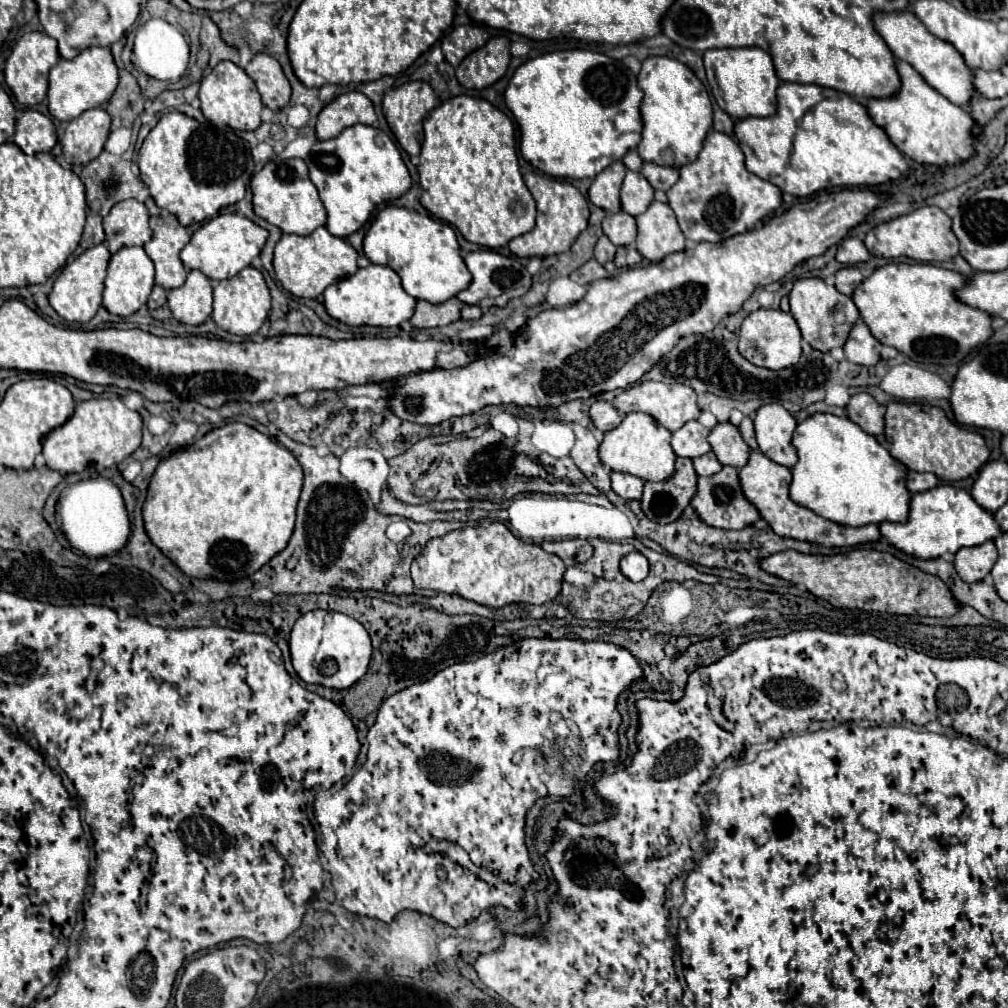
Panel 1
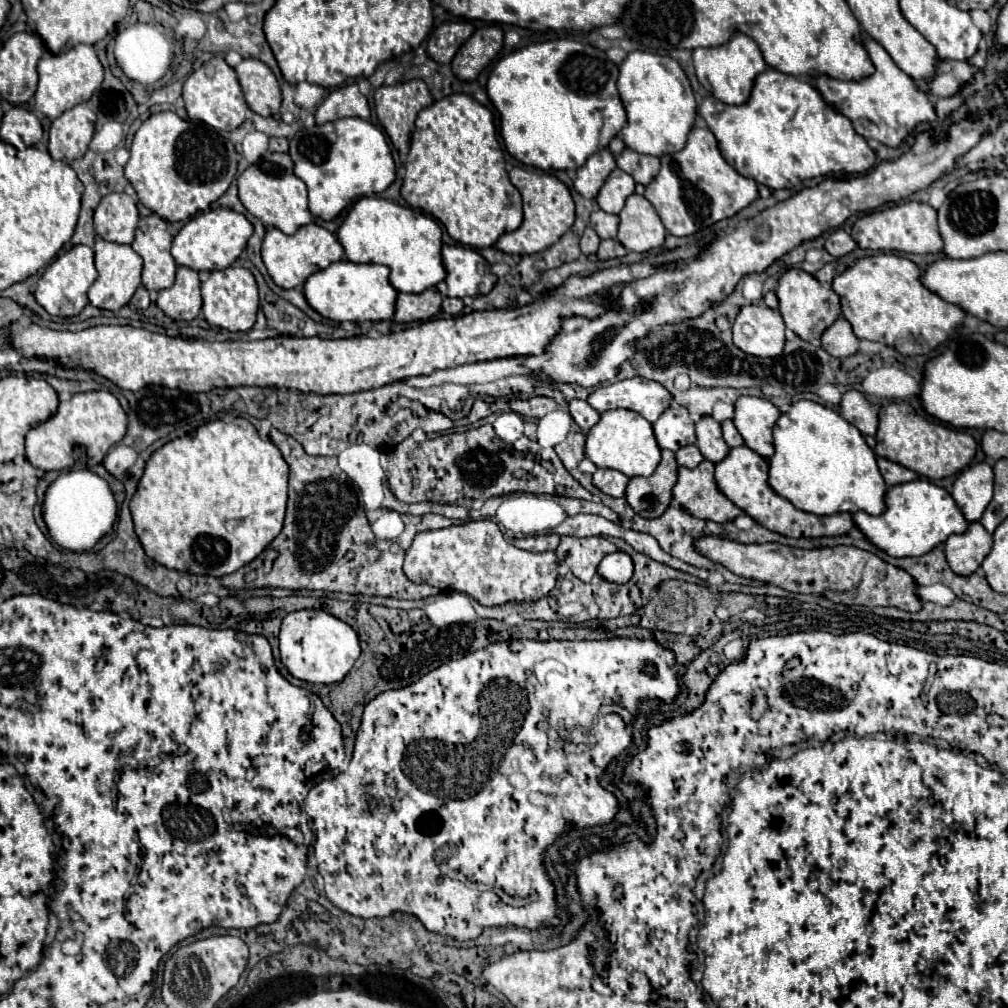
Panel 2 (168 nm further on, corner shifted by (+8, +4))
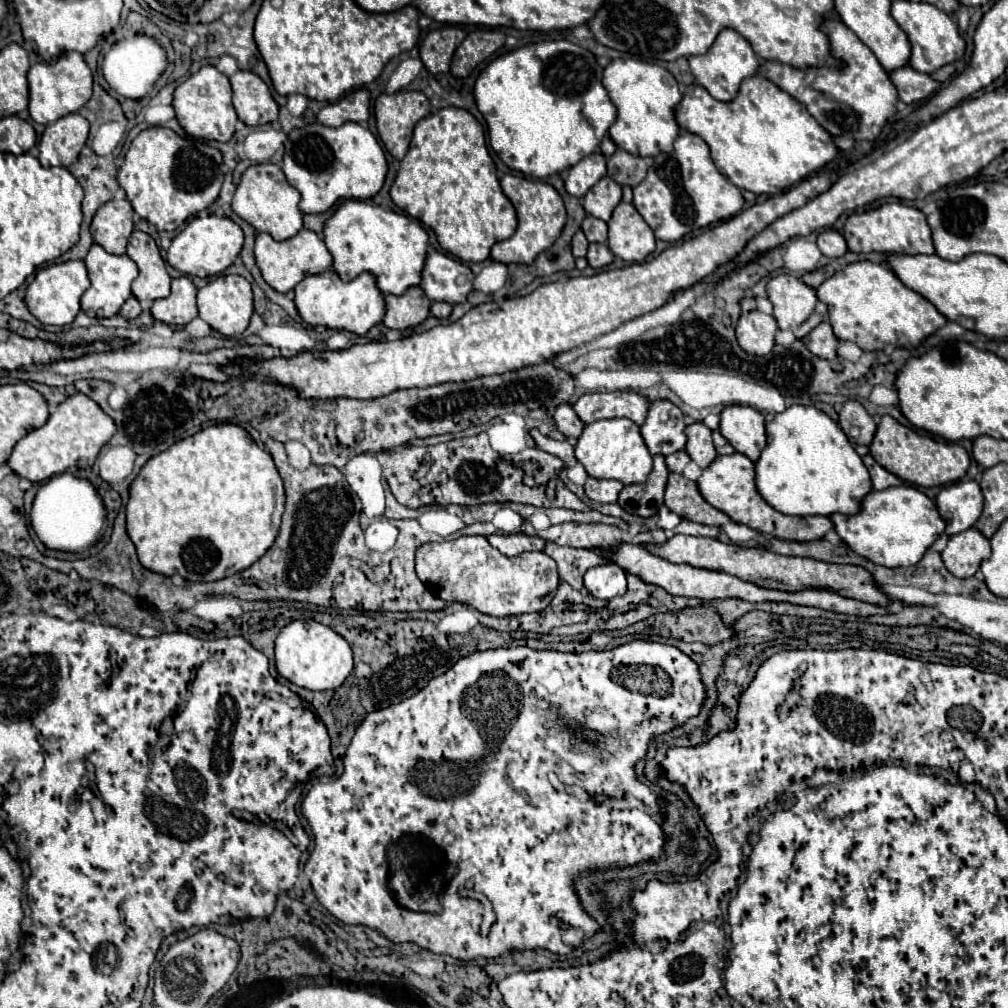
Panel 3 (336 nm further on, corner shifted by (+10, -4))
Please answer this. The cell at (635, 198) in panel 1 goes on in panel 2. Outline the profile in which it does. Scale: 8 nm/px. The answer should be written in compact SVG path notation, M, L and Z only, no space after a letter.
M615 168L603 182L595 202L599 204L601 210L609 214L619 214L619 210L625 206L627 196L633 194L633 188L635 188L635 180L627 172Z

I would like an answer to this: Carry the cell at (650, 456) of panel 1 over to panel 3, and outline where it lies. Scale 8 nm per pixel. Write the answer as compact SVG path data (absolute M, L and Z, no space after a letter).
M627 418L597 420L587 424L575 446L575 458L585 466L589 476L615 478L623 484L645 482L649 470L653 470L653 456L641 438L639 426Z

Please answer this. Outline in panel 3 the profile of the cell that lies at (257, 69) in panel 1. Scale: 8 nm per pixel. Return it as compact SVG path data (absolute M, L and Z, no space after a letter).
M239 70L229 80L233 86L233 106L247 126L265 126L277 120L277 102L255 72Z

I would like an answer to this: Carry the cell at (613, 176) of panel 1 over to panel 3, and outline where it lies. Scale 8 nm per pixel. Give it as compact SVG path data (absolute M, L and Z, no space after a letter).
M595 152L575 164L565 180L567 192L575 198L583 198L605 176L605 162L607 158L601 152Z

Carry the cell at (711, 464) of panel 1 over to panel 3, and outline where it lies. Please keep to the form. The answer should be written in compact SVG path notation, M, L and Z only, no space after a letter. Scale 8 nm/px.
M679 450L679 452L675 452L675 454L669 454L667 458L665 458L665 462L667 462L667 468L671 470L671 472L683 472L683 468L691 462L691 458L689 458L689 454L685 452L685 450Z

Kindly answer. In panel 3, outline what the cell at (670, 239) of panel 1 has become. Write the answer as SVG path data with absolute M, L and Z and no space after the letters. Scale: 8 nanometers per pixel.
M621 202L607 224L609 248L625 262L643 262L655 252L655 234L633 204Z

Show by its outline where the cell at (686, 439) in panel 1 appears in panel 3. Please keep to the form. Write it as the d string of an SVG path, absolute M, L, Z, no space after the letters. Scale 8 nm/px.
M669 400L651 402L649 416L641 426L641 436L651 454L669 456L687 444L683 412Z

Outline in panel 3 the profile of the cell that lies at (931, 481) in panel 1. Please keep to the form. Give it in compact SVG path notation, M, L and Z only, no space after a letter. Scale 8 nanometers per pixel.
M867 454L863 458L869 474L871 474L871 482L873 482L873 488L875 490L885 490L885 488L891 488L891 486L901 486L903 480L899 480L895 474L887 472L883 466L879 466L871 454Z

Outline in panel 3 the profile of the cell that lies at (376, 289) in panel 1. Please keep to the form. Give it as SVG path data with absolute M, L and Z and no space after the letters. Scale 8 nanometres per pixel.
M335 270L307 276L295 286L295 304L307 324L347 330L359 336L365 336L385 318L385 296L381 294L381 290L377 290L377 280L373 278L373 274L365 272L351 282L343 282L341 278L337 278Z

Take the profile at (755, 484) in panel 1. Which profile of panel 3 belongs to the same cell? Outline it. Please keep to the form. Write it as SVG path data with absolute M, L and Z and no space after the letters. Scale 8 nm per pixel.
M739 452L731 456L717 456L713 464L703 470L697 484L699 484L699 492L711 506L731 516L733 522L745 524L757 532L763 532L781 540L791 540L791 542L811 542L811 540L821 540L829 530L833 530L833 522L827 516L809 516L809 518L787 516L777 512L773 506L769 506L757 492L755 464Z

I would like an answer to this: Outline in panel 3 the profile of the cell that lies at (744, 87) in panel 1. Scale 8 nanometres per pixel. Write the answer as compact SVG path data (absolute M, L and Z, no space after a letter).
M727 28L717 36L715 44L709 48L707 54L691 56L689 66L695 76L695 82L699 86L703 86L707 92L711 92L713 98L717 98L721 102L731 102L737 96L741 82L759 72L759 58L755 56L753 48L749 46L749 42L741 34Z

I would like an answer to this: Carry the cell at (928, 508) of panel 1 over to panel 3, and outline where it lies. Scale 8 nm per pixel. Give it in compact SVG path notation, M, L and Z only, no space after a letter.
M911 484L893 486L881 492L873 490L865 496L859 514L833 514L831 520L835 532L845 544L849 544L859 556L887 568L917 564L925 550L945 532L945 520L939 516L935 502Z

